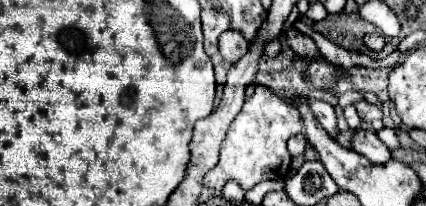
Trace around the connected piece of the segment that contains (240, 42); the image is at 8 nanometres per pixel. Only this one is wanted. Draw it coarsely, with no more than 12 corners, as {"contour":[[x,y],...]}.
{"contour":[[240,32],[220,36],[220,54],[234,64],[248,52]]}

